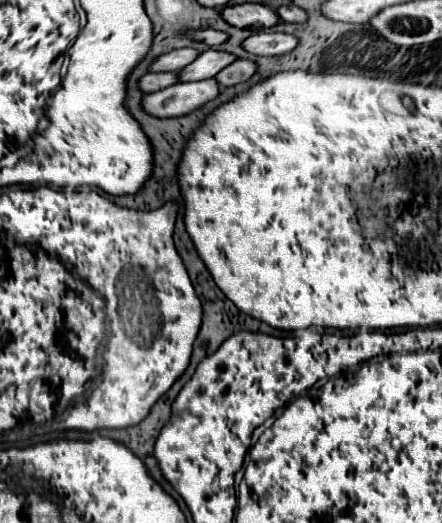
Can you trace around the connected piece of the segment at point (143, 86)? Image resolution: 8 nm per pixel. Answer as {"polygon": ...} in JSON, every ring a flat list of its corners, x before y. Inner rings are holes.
{"polygon":[[145,73,137,87,143,91,143,93,151,93,151,91,161,91,165,87,171,87,175,85,177,79,175,79,175,73]]}

